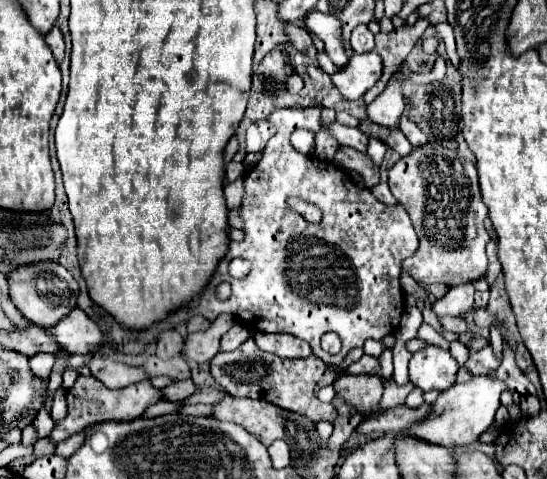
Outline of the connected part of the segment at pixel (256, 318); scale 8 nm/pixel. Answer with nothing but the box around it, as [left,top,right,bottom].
[190,108,418,366]

